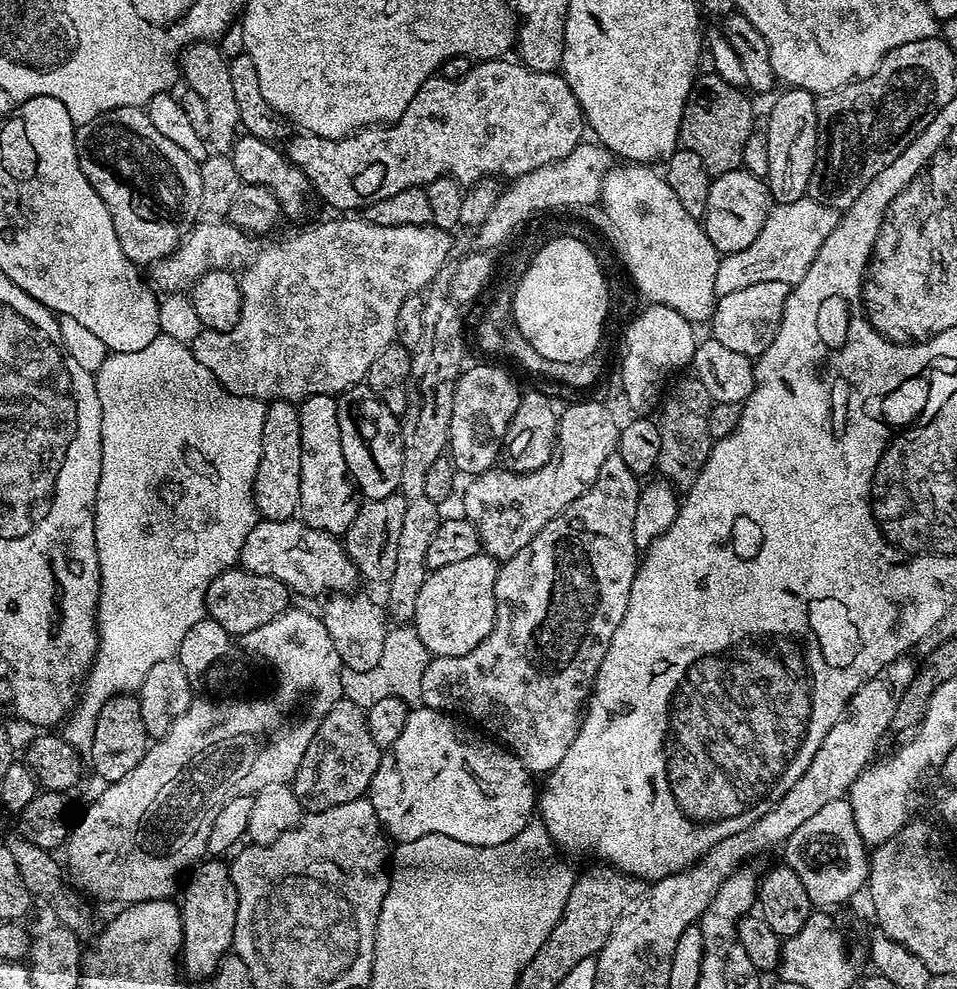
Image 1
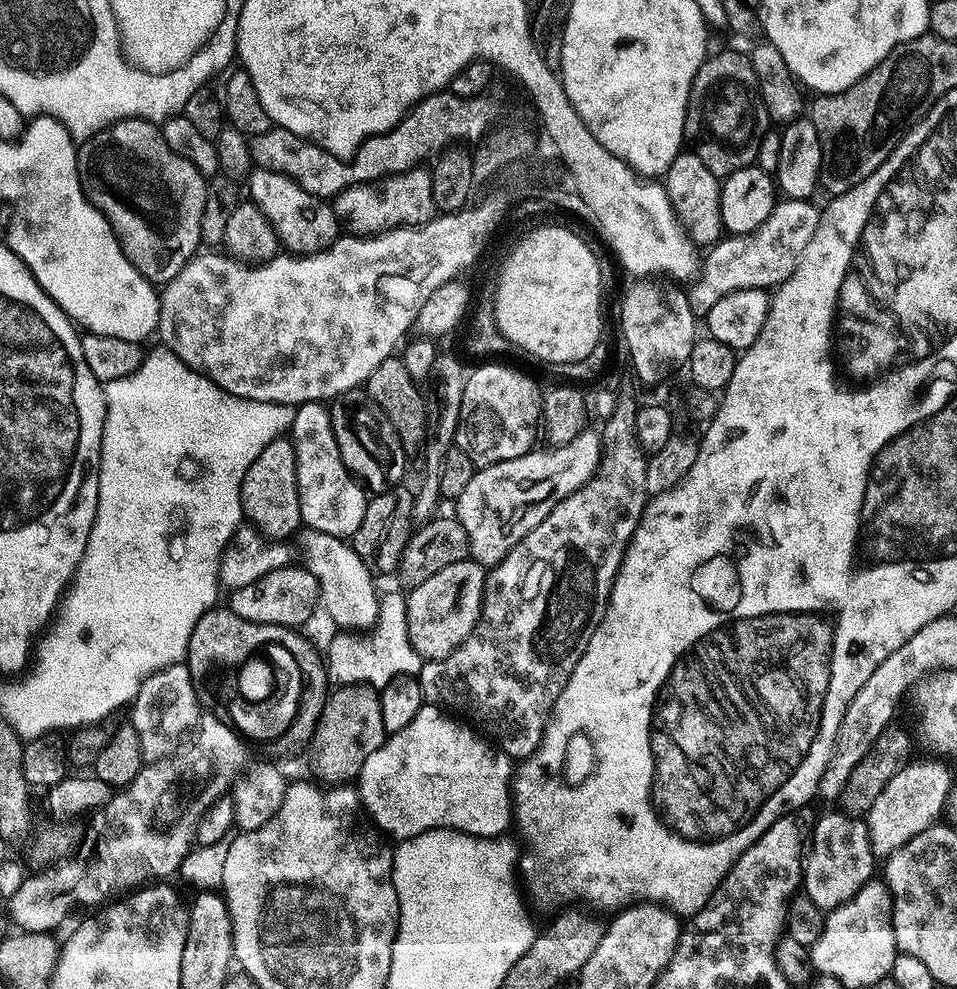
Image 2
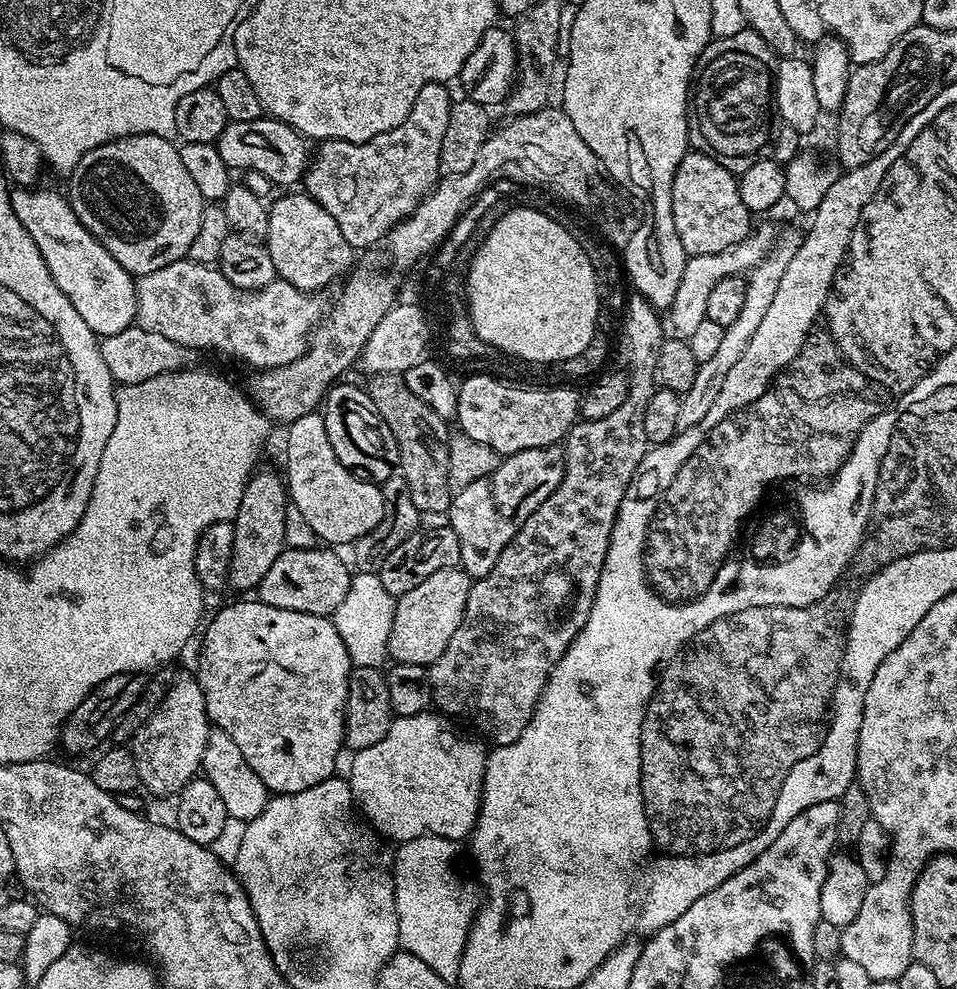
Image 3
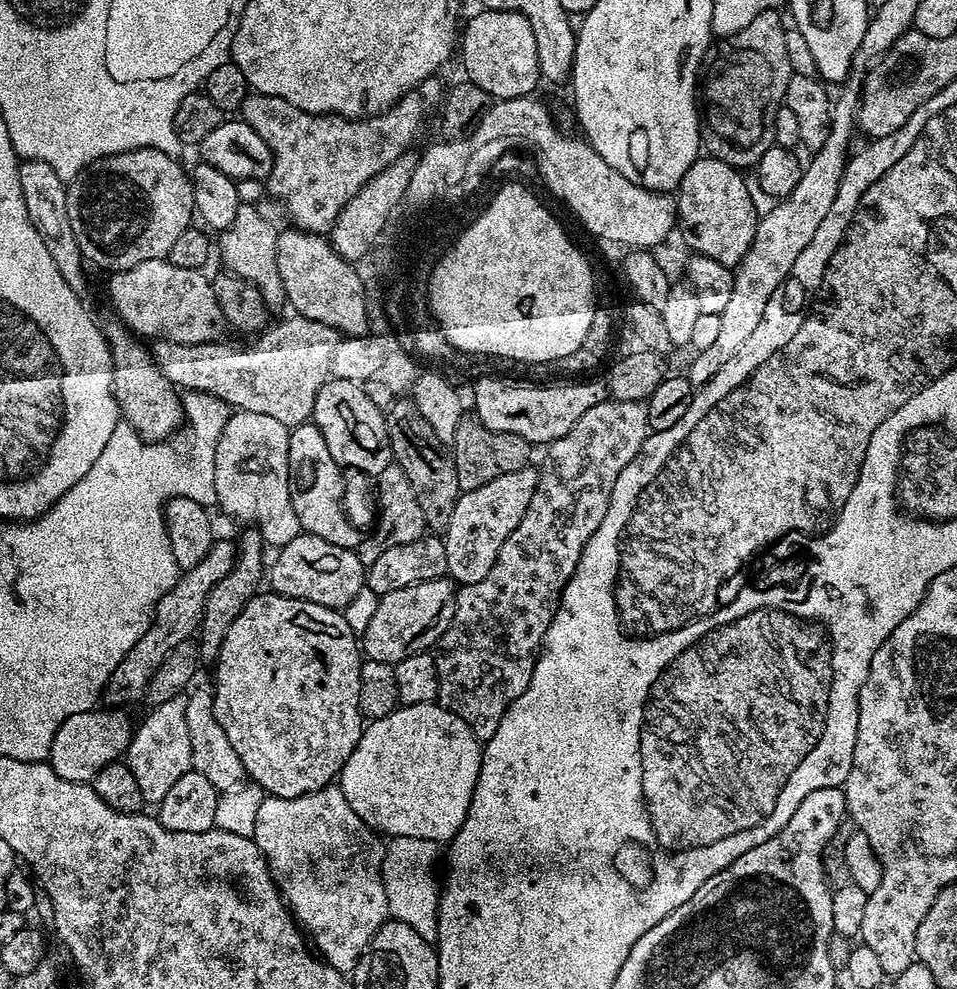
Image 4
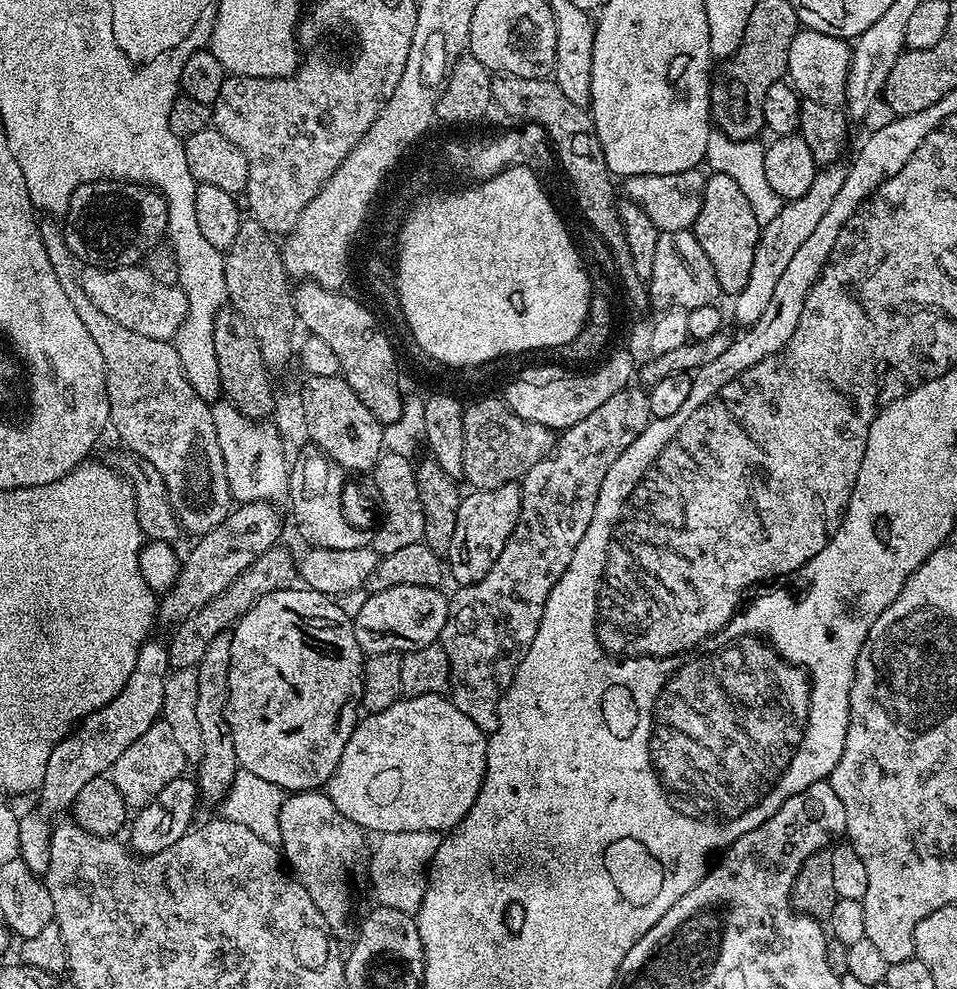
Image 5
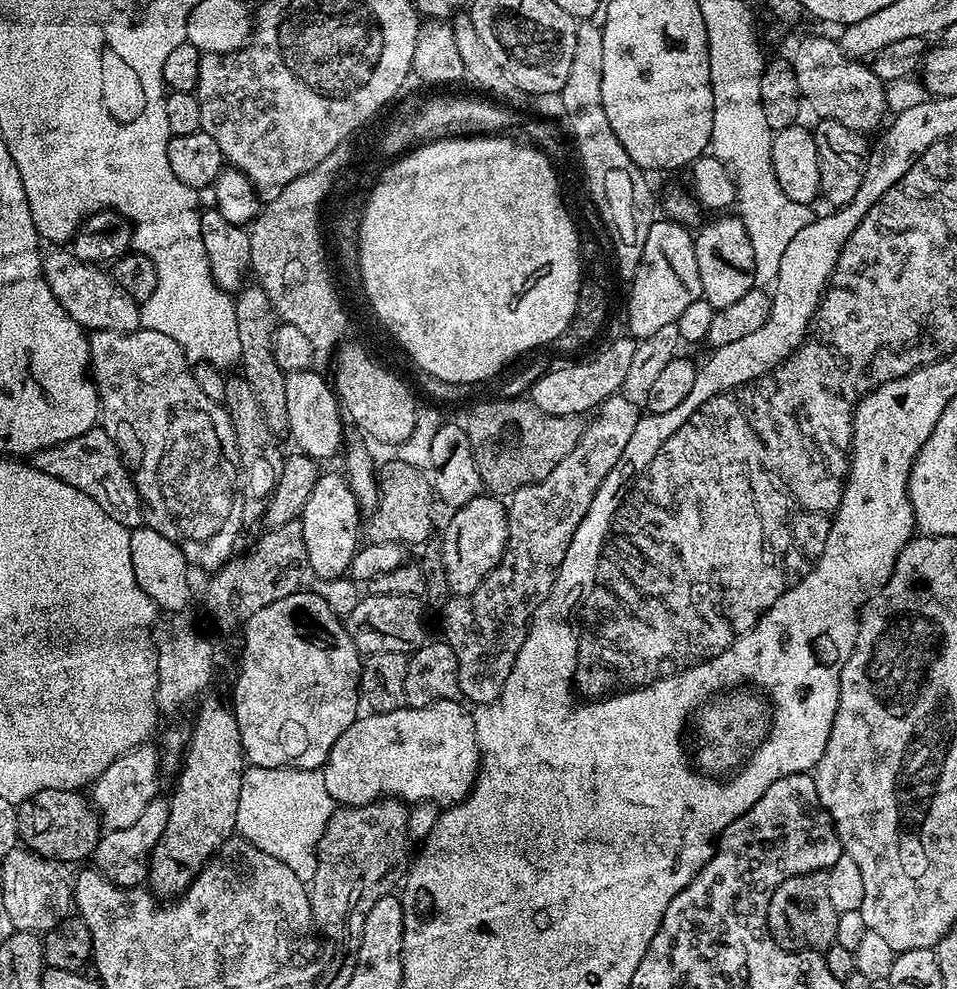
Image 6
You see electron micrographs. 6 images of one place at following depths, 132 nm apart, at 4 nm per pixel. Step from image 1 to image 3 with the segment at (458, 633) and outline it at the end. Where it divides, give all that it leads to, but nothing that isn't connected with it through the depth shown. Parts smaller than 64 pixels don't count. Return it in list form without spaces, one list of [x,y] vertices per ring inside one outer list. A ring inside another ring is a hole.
[[[447,568],[430,574],[414,590],[406,590],[406,594],[396,597],[394,610],[394,626],[390,630],[388,655],[397,664],[414,662],[430,666],[440,657],[442,650],[450,646],[450,638],[454,638],[454,630],[462,622],[466,614],[466,598],[470,598],[473,577],[463,568]]]

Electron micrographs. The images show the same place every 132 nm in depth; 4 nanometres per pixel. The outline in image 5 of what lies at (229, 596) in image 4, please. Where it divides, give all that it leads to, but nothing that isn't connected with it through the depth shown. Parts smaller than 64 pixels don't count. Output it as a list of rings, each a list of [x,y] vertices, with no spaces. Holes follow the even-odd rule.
[[[231,631],[218,634],[206,646],[206,654],[202,654],[202,662],[198,662],[195,672],[198,674],[198,703],[194,705],[198,714],[198,726],[202,726],[202,758],[195,761],[194,779],[199,799],[208,804],[220,804],[234,782],[234,774],[238,771],[236,755],[234,754],[234,734],[230,734],[228,721],[228,695],[230,694],[230,646],[232,645]]]

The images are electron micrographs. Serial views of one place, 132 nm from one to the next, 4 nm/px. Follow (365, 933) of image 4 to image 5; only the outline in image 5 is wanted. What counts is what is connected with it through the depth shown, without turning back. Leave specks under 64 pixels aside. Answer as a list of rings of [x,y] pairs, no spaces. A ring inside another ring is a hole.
[[[327,791],[293,792],[285,799],[280,811],[279,851],[292,875],[314,898],[314,906],[318,906],[329,933],[336,938],[348,928],[348,911],[352,908],[352,884],[348,879],[360,860],[364,839],[364,829],[334,806]]]

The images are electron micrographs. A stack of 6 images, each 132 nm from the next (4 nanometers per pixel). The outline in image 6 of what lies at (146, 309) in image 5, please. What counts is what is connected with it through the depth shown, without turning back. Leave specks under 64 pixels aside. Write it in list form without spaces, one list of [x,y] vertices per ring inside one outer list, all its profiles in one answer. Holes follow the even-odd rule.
[[[52,250],[44,256],[44,277],[62,310],[74,318],[81,328],[92,332],[134,332],[140,327],[140,304],[122,286],[112,281],[111,275],[103,267],[87,264],[77,258],[70,250]]]

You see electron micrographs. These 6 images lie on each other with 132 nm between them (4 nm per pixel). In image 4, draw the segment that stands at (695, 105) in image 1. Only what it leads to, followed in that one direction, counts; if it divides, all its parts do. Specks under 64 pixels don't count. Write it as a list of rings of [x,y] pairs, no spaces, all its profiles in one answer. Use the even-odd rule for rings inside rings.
[[[779,11],[758,14],[738,34],[717,39],[704,54],[702,79],[698,84],[700,143],[707,155],[741,170],[751,169],[766,150],[774,147],[774,114],[784,103],[786,86],[794,75],[786,54],[786,25]]]

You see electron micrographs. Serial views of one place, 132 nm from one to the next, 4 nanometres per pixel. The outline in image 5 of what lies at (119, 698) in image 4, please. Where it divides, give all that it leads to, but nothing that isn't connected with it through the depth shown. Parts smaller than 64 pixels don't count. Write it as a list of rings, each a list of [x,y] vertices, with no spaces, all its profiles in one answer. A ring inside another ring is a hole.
[[[270,502],[237,505],[218,526],[199,537],[188,556],[183,557],[174,586],[159,599],[159,619],[169,624],[180,623],[190,614],[196,613],[206,602],[218,597],[260,555],[270,547],[275,547],[279,543],[282,528],[280,516],[273,508]]]

